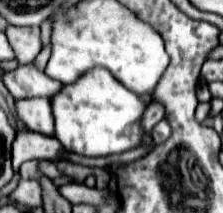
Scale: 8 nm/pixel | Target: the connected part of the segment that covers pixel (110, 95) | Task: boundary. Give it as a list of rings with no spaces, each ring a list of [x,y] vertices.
[[[97,66],[81,74],[75,82],[65,84],[55,96],[51,96],[51,110],[55,118],[53,136],[69,152],[81,156],[109,156],[131,148],[137,148],[143,138],[141,116],[145,102],[131,90],[123,88],[111,72]]]

